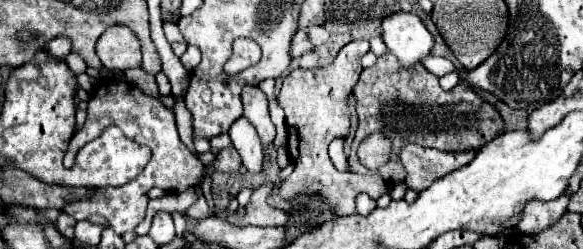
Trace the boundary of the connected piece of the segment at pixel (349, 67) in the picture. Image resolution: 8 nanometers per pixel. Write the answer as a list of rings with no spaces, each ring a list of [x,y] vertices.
[[[355,40],[341,48],[335,62],[323,68],[303,70],[297,68],[285,76],[283,86],[277,96],[277,104],[285,110],[287,120],[287,152],[291,156],[293,172],[291,176],[279,186],[279,196],[287,202],[297,198],[299,194],[315,196],[319,194],[325,204],[329,204],[339,216],[355,214],[355,196],[366,193],[377,200],[381,194],[387,192],[387,184],[377,174],[349,176],[339,172],[329,154],[329,142],[335,138],[345,138],[351,126],[351,114],[347,106],[347,98],[353,92],[353,86],[359,80],[361,64],[359,58],[369,52],[367,40]]]

